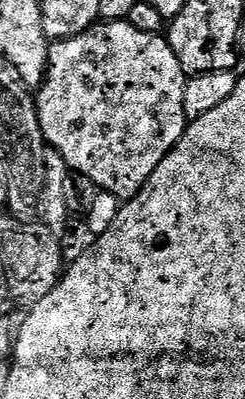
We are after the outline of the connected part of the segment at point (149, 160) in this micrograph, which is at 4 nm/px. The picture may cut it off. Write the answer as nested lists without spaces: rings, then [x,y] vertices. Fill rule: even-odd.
[[[128,19],[125,21],[102,21],[93,25],[88,31],[84,31],[84,35],[76,35],[76,39],[64,39],[51,44],[46,81],[36,93],[40,131],[44,135],[47,146],[60,155],[64,155],[66,166],[71,171],[80,175],[88,175],[88,179],[92,179],[92,183],[96,183],[103,193],[111,193],[119,199],[132,198],[140,192],[144,183],[148,183],[152,171],[156,171],[156,167],[160,167],[160,163],[184,135],[188,124],[188,118],[184,111],[184,91],[187,80],[188,75],[182,70],[180,59],[176,55],[176,51],[172,51],[169,40],[165,36],[140,31],[140,27],[132,27],[132,23]]]

